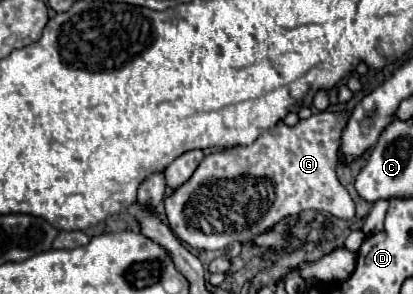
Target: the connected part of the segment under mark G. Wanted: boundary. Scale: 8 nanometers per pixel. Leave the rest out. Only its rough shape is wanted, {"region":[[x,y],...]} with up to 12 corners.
{"region":[[345,111],[207,155],[163,201],[189,247],[285,215],[353,219],[335,175]]}

